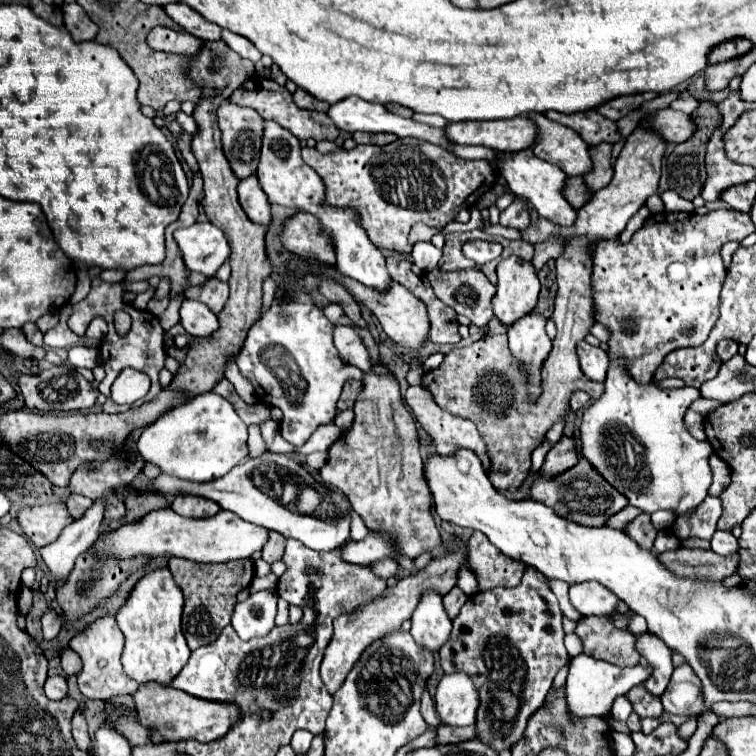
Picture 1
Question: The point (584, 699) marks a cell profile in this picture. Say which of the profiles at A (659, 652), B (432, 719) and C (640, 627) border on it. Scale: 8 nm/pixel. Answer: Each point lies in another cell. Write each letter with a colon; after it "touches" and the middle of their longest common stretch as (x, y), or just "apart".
A: touches (651, 673)
B: apart
C: apart

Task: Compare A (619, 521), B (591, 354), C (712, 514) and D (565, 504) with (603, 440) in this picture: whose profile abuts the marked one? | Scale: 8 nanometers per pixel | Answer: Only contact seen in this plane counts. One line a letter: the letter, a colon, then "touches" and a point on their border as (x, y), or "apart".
A: touches (636, 507)
B: touches (607, 369)
C: touches (695, 509)
D: touches (605, 479)

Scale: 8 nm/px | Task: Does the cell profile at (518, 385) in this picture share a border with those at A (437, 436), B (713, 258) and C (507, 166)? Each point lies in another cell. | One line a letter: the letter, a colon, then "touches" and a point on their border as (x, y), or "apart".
A: touches (464, 417)
B: touches (592, 288)
C: touches (558, 224)

